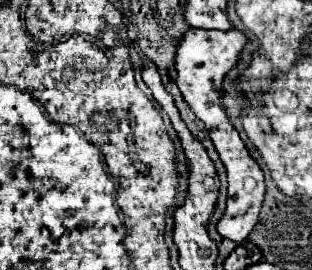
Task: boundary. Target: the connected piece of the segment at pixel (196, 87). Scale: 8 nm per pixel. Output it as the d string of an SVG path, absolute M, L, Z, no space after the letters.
M188 28L188 32L184 32L176 44L176 60L174 60L176 84L178 84L186 104L206 124L210 140L214 142L214 148L226 168L228 198L226 198L226 210L224 210L222 218L218 220L216 230L220 236L234 240L236 244L244 242L246 236L256 226L262 198L264 198L264 174L262 174L260 166L256 164L256 160L246 150L246 146L240 140L234 126L230 124L230 120L222 108L222 100L220 100L222 80L224 80L226 72L238 64L238 54L244 44L246 44L246 36L238 30L222 32L222 30Z

